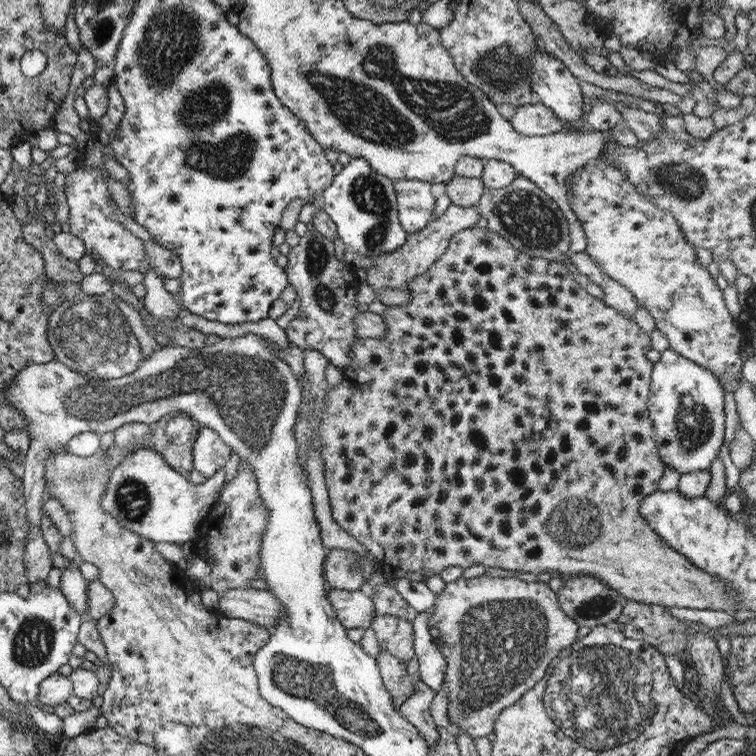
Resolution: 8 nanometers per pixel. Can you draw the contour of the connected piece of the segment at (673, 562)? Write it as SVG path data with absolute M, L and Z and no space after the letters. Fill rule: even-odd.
M473 226L468 229L460 230L456 232L450 239L442 255L431 265L423 274L412 278L409 282L404 284L404 289L409 290L410 297L408 303L405 305L394 305L385 306L385 312L382 316L382 321L386 324L386 333L383 338L363 338L354 339L352 342L351 351L349 351L350 365L346 366L342 372L343 378L339 382L339 385L333 387L330 386L328 390L328 396L326 396L326 402L322 404L324 408L324 414L319 416L322 418L320 422L319 436L322 446L319 452L321 452L321 459L324 463L324 478L326 484L326 490L328 491L328 499L330 504L330 512L332 519L335 521L337 526L340 526L349 536L355 538L359 544L362 544L365 550L367 550L371 557L375 560L375 566L378 568L378 575L384 580L395 580L399 578L405 578L412 582L423 582L425 583L428 578L434 575L439 575L442 570L447 567L458 566L461 569L481 564L484 568L499 568L504 571L514 572L515 576L522 577L525 572L532 572L533 575L538 575L539 572L546 571L557 571L561 573L562 577L578 576L578 575L589 575L589 577L595 578L595 580L601 581L601 584L605 584L607 588L615 590L623 598L630 599L639 603L644 604L655 604L663 606L675 606L675 608L693 608L693 610L722 610L731 614L734 611L741 610L742 606L739 605L739 594L735 590L731 590L727 584L723 584L721 580L709 576L709 573L695 568L691 562L688 562L681 554L673 551L669 545L666 545L655 531L641 518L639 514L639 501L647 496L649 493L659 490L657 488L657 482L663 474L664 464L659 460L657 456L656 448L652 439L654 432L652 424L648 417L648 405L646 404L647 397L650 395L650 374L652 370L652 364L647 360L646 352L651 349L651 343L647 334L635 323L633 317L624 317L616 308L611 308L606 305L602 299L591 296L580 284L576 284L572 274L565 267L563 263L559 261L548 261L544 258L530 257L524 252L519 252L516 248L513 248L502 236L495 234L490 231L487 227L478 228ZM567 498L589 498L587 504L593 504L591 506L591 512L597 514L597 518L591 520L591 524L587 528L593 530L593 526L597 526L597 536L591 538L591 540L585 540L581 544L581 548L555 548L553 542L549 542L551 534L541 534L539 530L537 532L527 532L529 528L543 528L543 522L549 520L547 512L553 512L553 508L557 508L563 500Z

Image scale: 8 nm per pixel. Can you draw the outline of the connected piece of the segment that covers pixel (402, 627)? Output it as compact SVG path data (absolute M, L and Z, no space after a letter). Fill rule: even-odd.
M375 616L370 628L381 649L398 658L402 663L414 656L412 622L395 616Z

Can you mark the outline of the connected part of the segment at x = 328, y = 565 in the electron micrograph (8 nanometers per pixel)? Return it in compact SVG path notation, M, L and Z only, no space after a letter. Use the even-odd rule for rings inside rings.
M351 551L326 552L324 578L329 589L341 591L359 590L367 578L377 574L377 569L366 557L358 558Z

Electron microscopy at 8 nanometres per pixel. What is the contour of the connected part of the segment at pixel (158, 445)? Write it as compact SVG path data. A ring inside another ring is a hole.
M164 414L150 427L153 449L163 457L163 460L173 470L184 475L193 469L192 444L194 443L197 431L201 427L193 417L189 415L185 417L187 417L187 422L191 424L191 430L189 430L185 442L171 438L171 436L165 434L163 429L171 418L175 418L175 414Z

